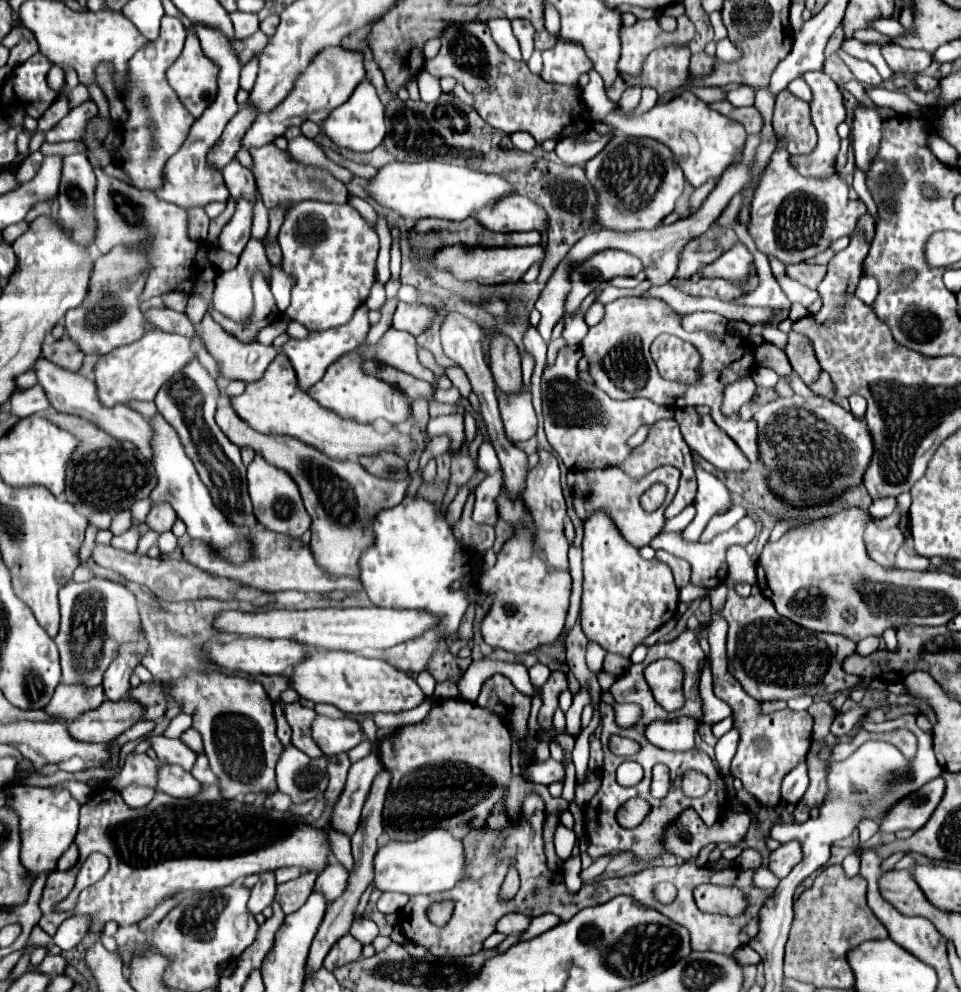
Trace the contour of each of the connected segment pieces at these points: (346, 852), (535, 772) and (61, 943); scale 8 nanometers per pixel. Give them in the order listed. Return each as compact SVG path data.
M324 820L324 828L328 830L328 838L332 840L332 848L334 848L334 858L338 864L342 864L348 872L352 872L352 866L354 866L354 860L352 860L352 854L350 854L350 838L346 838L346 834L340 834L340 832L334 832L328 824L328 820Z
M548 758L544 762L532 763L525 773L531 783L549 786L556 781L565 779L564 766L556 762L554 758Z
M70 916L68 920L62 922L62 926L58 928L56 936L54 936L54 944L60 950L70 950L74 948L80 940L84 938L84 920L80 920L80 916Z

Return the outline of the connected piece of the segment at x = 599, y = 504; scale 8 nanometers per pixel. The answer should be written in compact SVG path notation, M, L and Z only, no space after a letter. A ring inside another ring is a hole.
M664 466L658 470L652 470L648 476L644 476L644 480L632 480L626 472L622 472L620 468L608 468L608 470L584 470L584 472L568 472L568 486L574 498L574 506L576 512L580 516L580 520L586 520L592 510L598 508L606 508L608 514L612 514L612 520L616 520L616 526L620 528L620 532L624 532L624 538L628 538L630 544L634 544L636 548L648 546L652 542L654 536L658 536L666 524L664 518L664 510L670 504L670 500L674 498L676 490L678 490L680 480L680 471L672 466ZM654 482L664 482L668 486L668 496L666 502L652 514L648 514L642 506L640 506L640 496L648 490L648 486L652 486Z

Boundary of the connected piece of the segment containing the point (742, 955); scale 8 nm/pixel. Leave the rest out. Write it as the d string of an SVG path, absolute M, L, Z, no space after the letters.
M750 946L738 948L738 950L734 952L734 956L738 958L738 962L740 962L740 964L760 964L760 962L762 962L760 954L758 954L758 952L754 952Z

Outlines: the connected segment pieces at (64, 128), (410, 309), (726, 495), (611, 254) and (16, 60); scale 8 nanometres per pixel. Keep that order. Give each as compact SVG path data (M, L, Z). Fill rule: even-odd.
M84 102L76 108L72 108L66 118L62 118L50 132L46 132L46 142L58 144L58 142L66 142L66 140L80 140L84 126L88 122L88 114L96 114L94 102Z
M400 302L394 312L392 326L396 326L398 330L406 330L412 336L420 336L430 326L434 316L436 314L428 312L424 306L412 306L412 304Z
M696 468L696 476L698 476L698 496L694 500L696 518L684 530L684 534L688 534L688 540L698 538L704 532L710 518L720 514L722 510L730 510L734 502L732 492L720 478L708 474L702 468Z
M622 250L598 252L592 260L588 260L588 264L584 264L584 268L576 268L576 276L572 276L572 292L568 294L564 312L576 310L600 282L614 276L636 276L642 270L644 266L634 254Z
M20 40L12 50L10 50L10 58L8 58L8 66L16 68L20 64L24 64L30 56L38 54L38 44L36 40Z

